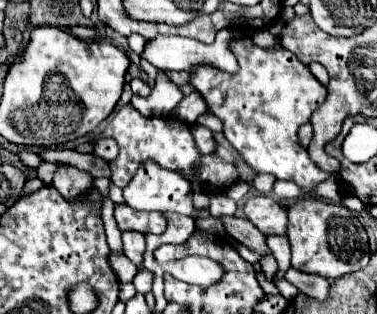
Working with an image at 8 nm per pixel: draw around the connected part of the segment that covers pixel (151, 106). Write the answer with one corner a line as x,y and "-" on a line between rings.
159,70
155,78
155,88
151,90
151,94
147,98
133,96
131,104
143,116
167,116
181,102
181,98
183,98
181,90
167,78
163,70

